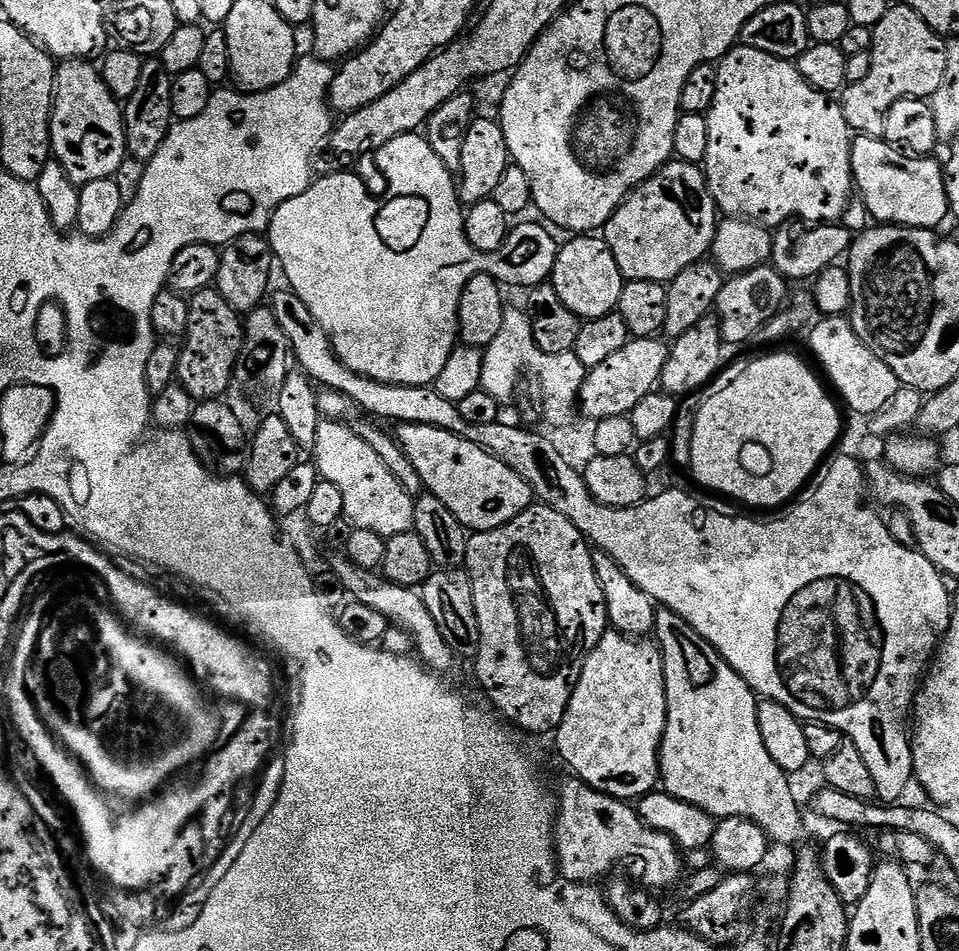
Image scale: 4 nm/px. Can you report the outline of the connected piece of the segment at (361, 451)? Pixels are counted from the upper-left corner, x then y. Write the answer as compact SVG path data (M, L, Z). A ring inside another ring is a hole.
M321 419L318 438L314 449L314 463L319 479L334 482L342 494L344 516L349 525L362 530L374 530L374 534L385 538L394 534L413 531L414 497L390 474L386 462L374 454L371 446L366 446L358 438L355 427L339 420Z

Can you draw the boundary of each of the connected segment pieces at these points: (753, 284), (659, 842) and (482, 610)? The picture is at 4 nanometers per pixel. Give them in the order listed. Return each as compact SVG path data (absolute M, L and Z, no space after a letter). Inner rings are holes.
M766 263L725 279L716 299L715 315L720 321L720 334L725 345L744 344L755 337L768 320L774 318L790 296L789 281L778 269Z
M568 778L560 788L558 827L554 835L558 841L558 872L563 879L565 876L568 880L596 880L599 876L606 875L615 866L618 858L624 857L648 864L649 870L656 876L663 872L668 876L676 876L682 871L682 852L672 837L650 827L631 803L608 796L604 792L595 792L589 784L575 778Z
M539 502L533 503L532 507L525 512L494 530L472 532L468 537L466 571L474 586L474 610L478 614L478 630L480 631L480 645L474 657L476 680L484 687L484 692L488 695L489 702L487 703L511 725L517 726L518 724L528 732L555 733L566 714L566 706L570 706L570 698L574 694L574 686L578 686L578 678L582 674L582 666L586 666L586 658L594 650L594 646L598 646L605 632L609 631L606 598L602 598L602 586L598 586L598 575L594 570L592 554L593 549L589 541L577 530L574 522L570 522L570 518L562 518L558 510L548 508Z

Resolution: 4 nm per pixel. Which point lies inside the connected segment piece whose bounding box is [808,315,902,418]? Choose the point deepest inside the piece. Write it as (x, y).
(865, 382)

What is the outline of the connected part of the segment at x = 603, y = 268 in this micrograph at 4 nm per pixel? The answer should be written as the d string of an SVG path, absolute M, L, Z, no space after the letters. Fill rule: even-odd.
M576 234L569 240L572 240L569 244L559 245L550 277L554 290L558 290L558 298L562 298L562 302L566 302L566 306L570 306L570 310L574 310L574 314L580 317L581 321L602 318L617 311L626 281L618 270L618 262L614 262L614 254L608 248L608 243L596 234Z

